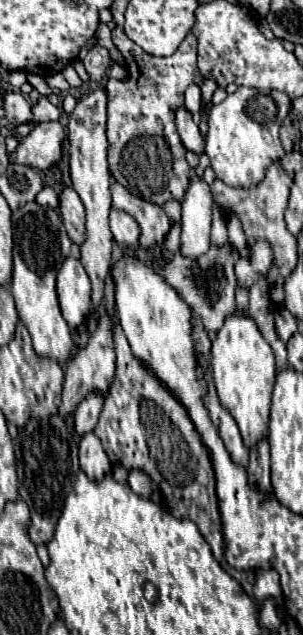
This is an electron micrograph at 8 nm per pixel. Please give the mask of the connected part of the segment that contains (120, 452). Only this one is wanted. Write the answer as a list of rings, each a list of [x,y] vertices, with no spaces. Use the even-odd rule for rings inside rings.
[[[113,315],[113,343],[115,343],[115,353],[117,353],[117,369],[115,369],[115,381],[105,397],[105,405],[101,411],[101,419],[95,427],[95,435],[101,439],[105,453],[109,455],[113,465],[121,465],[125,469],[141,469],[145,471],[161,489],[163,499],[167,509],[177,517],[177,519],[189,519],[195,521],[195,525],[199,527],[199,531],[203,533],[205,541],[211,545],[215,559],[221,563],[221,567],[241,583],[241,587],[251,595],[253,585],[255,585],[255,571],[237,571],[235,567],[231,567],[225,559],[225,539],[223,539],[223,527],[221,527],[221,513],[217,507],[217,497],[209,493],[209,483],[215,483],[215,471],[213,471],[213,463],[211,463],[211,455],[209,449],[205,447],[205,443],[201,443],[201,437],[197,435],[197,429],[193,427],[193,421],[189,419],[185,407],[181,407],[181,403],[177,403],[177,397],[145,367],[145,363],[141,363],[133,353],[131,347],[121,331],[119,319]]]

